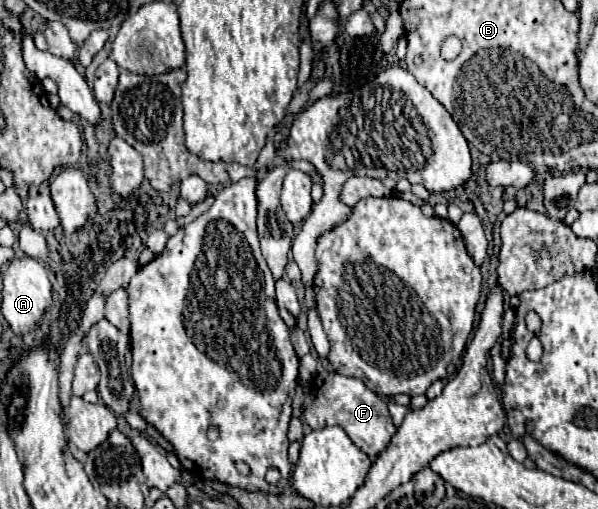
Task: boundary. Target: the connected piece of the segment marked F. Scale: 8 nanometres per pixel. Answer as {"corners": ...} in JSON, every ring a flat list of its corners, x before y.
{"corners":[[323,371,317,377,317,387,315,387,313,403,305,403,303,417,317,421,317,427,339,425,349,435,349,439,359,449,363,449,371,459,375,459,381,451,387,449,391,437,397,431,395,425,391,423,385,397,379,397,377,393,367,389,363,385,363,381,359,381,355,377,339,375,335,371,331,371,331,373]]}

